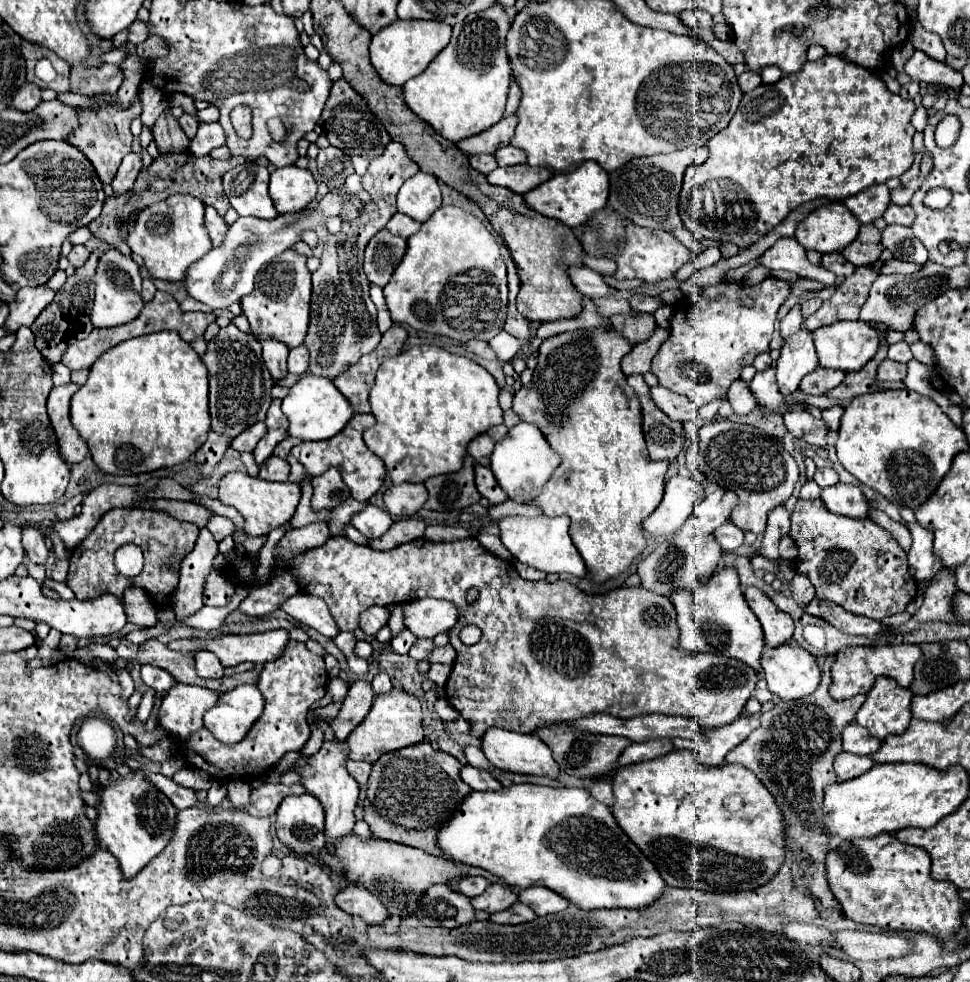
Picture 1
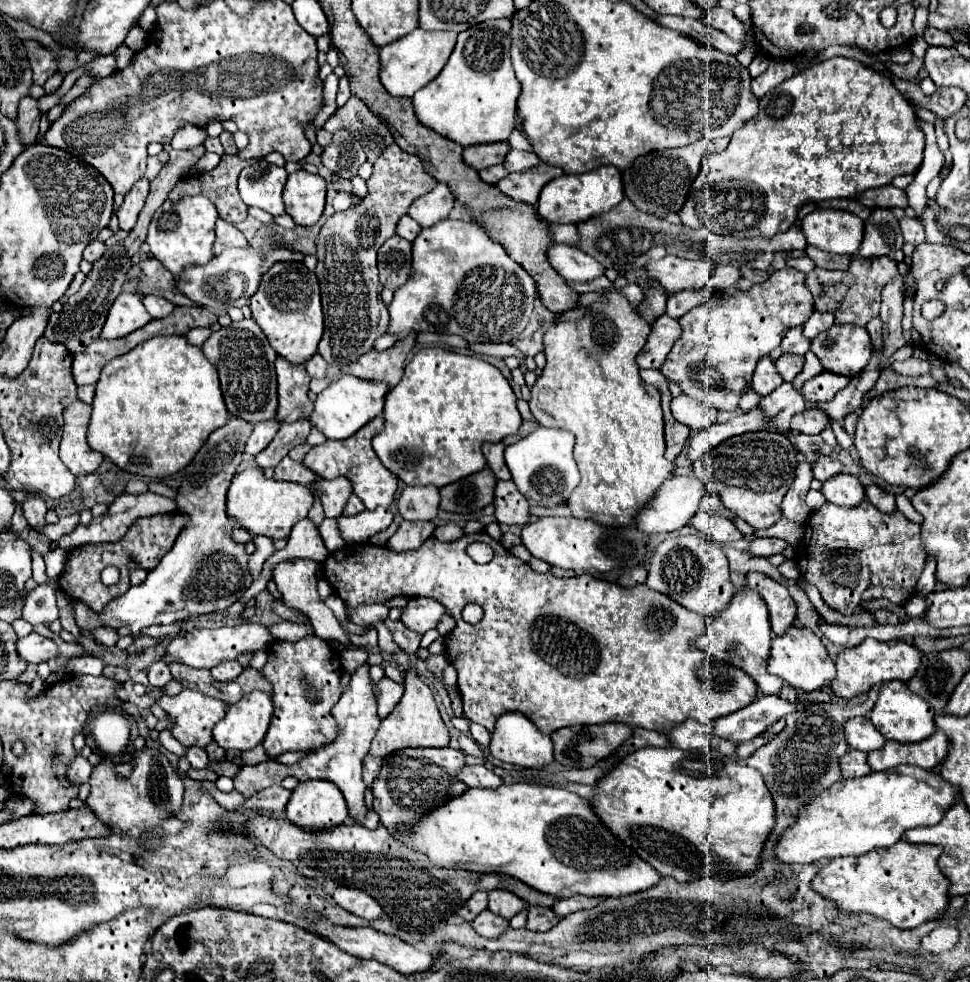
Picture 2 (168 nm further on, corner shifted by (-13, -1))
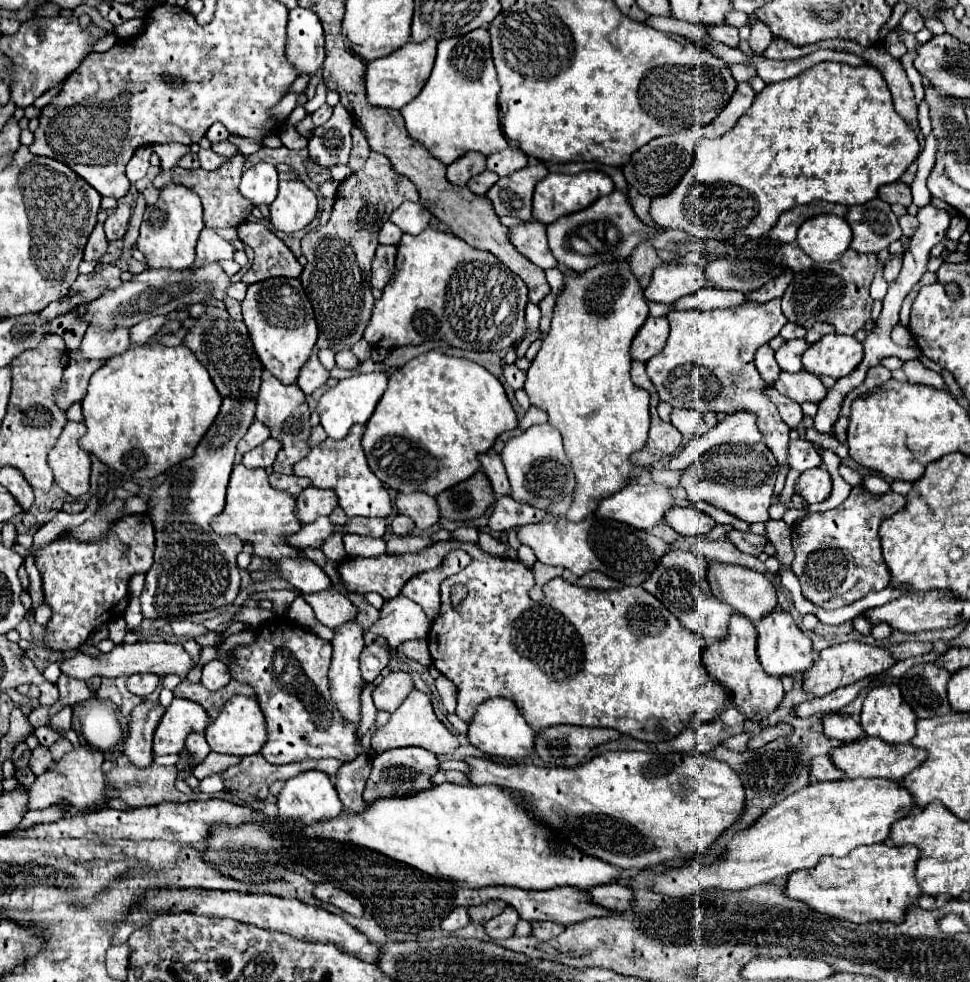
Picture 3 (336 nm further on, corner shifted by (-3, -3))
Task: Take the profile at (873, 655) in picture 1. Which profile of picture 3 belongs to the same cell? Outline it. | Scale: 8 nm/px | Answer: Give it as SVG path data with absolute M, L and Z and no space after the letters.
M845 642L845 644L829 646L821 650L819 658L811 664L811 668L803 672L803 690L813 696L827 696L829 692L841 686L849 686L865 676L889 670L893 664L895 660L887 648L877 648L877 646L861 644L861 642Z

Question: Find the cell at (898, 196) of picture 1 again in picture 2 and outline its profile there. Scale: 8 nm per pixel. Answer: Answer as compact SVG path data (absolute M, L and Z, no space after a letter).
M887 184L885 188L873 188L869 192L863 192L861 196L855 196L857 202L869 206L869 208L889 208L889 206L907 206L907 196L903 190L895 188L893 184Z

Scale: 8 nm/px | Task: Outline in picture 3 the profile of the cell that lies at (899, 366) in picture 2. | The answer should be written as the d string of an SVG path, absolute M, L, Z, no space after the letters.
M907 360L901 370L905 372L905 376L907 376L909 382L931 384L931 386L935 386L935 388L945 388L945 382L943 382L941 374L929 370L929 368L923 366L923 362L919 362L919 360Z

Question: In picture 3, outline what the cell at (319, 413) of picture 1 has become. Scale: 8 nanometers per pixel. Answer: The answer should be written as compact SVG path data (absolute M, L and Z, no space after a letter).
M371 372L371 374L361 374L361 376L341 380L335 388L325 392L319 398L317 412L321 416L321 426L325 428L327 436L341 440L353 424L365 424L371 418L371 414L385 390L387 390L387 376L383 372Z

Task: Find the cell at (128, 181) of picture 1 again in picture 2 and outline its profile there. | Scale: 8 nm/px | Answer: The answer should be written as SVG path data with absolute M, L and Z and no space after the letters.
M141 178L137 180L137 184L133 184L133 188L129 190L129 194L125 194L125 202L123 206L117 210L117 218L119 218L119 228L121 230L131 230L137 222L137 216L145 204L145 198L149 194L149 180Z

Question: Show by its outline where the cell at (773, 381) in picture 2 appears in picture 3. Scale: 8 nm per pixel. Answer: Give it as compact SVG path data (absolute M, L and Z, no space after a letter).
M765 344L765 346L761 346L759 350L757 350L757 354L755 354L755 364L757 364L757 370L759 370L759 374L761 374L761 378L771 386L775 380L777 380L777 376L779 376L779 366L777 366L777 362L775 362L775 356L773 356L775 352L771 350L771 346L769 344Z

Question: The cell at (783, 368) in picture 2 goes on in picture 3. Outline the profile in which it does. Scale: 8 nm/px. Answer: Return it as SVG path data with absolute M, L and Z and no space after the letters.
M799 338L799 340L789 340L785 342L777 352L775 352L775 358L777 358L777 364L781 370L787 370L787 372L799 372L803 370L801 366L801 356L803 352L809 348L809 342Z

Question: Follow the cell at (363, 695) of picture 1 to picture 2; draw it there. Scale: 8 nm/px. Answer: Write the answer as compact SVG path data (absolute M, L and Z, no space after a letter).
M381 678L379 682L373 684L373 694L377 698L377 714L383 720L395 708L395 704L401 700L403 684L397 684L389 678Z

